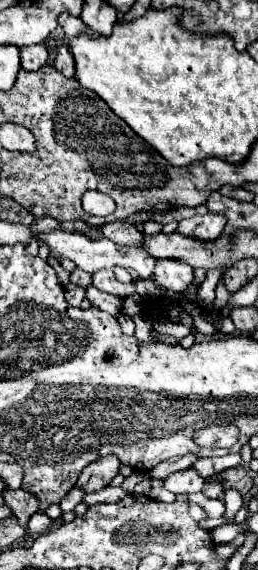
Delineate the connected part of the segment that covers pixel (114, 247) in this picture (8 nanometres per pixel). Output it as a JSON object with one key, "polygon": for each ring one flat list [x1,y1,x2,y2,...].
{"polygon":[[52,232,52,234,38,234,38,240,44,240,50,248,58,248,54,250,54,254,64,254,70,260,76,262,76,266,80,270,86,270,90,274,98,272,100,268,114,268,114,266,122,266,122,268,130,268,138,272,138,278,150,278,156,266,156,258,150,256,148,252,144,252,142,248,134,248,134,246,120,246,108,238,100,238,100,240,92,240,84,234,74,234,74,232]]}

